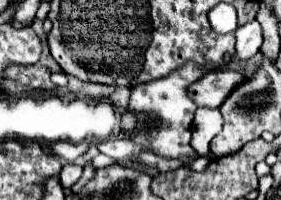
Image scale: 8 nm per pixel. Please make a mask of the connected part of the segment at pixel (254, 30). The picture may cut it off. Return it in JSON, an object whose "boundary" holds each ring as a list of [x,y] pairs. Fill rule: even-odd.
{"boundary":[[[256,19],[246,23],[246,27],[238,27],[235,35],[236,59],[248,59],[258,53],[260,45],[262,45],[262,27]]]}

